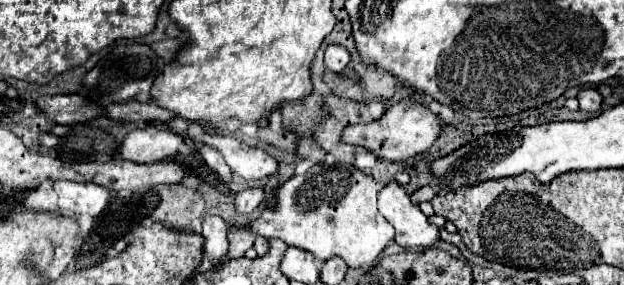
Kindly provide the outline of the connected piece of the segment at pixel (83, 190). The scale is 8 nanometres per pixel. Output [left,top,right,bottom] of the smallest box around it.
[53,181,111,217]

